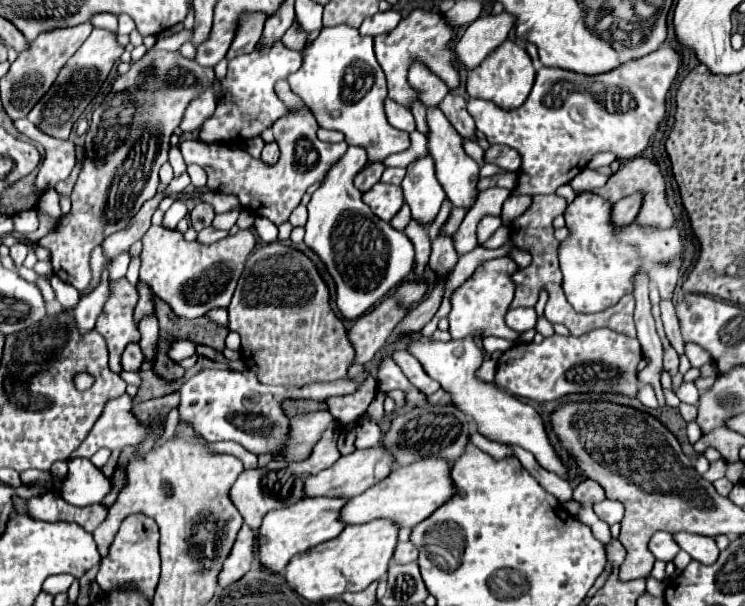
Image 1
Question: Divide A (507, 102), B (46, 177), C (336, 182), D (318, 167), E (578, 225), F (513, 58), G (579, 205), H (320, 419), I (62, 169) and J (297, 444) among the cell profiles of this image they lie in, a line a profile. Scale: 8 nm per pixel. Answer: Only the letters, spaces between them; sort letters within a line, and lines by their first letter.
A F
B I
C
D
E G
H J

